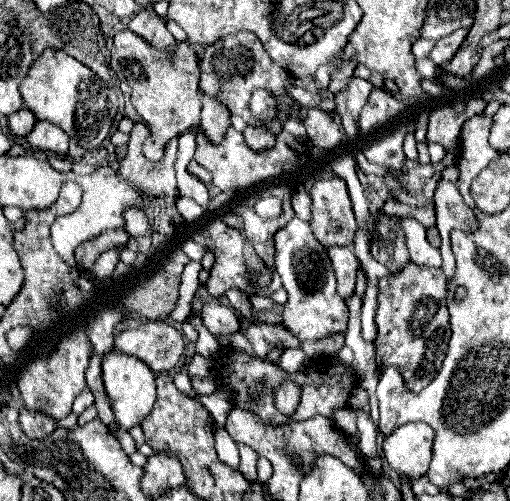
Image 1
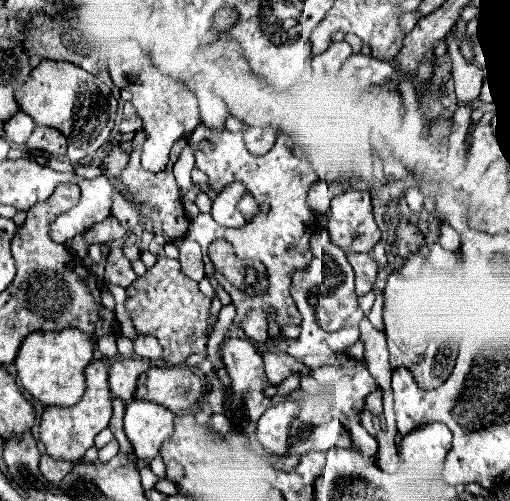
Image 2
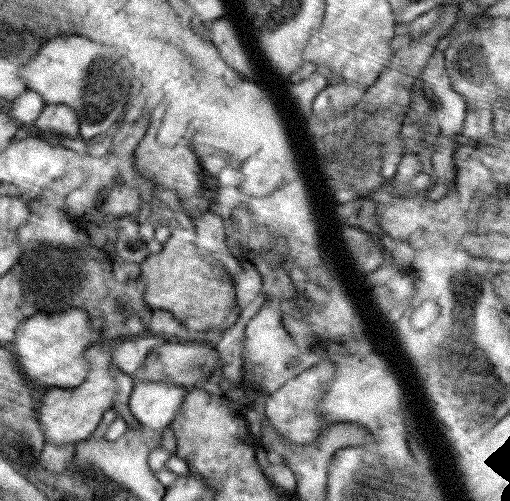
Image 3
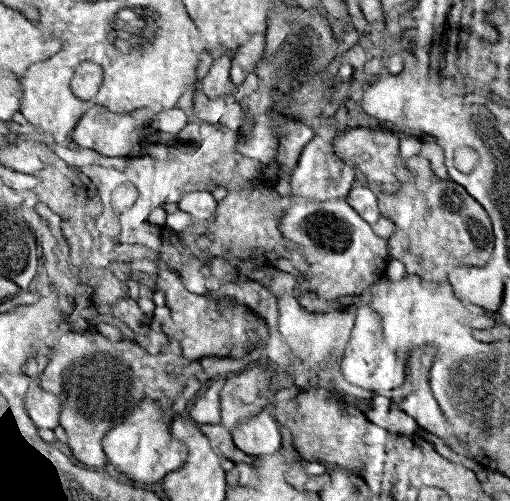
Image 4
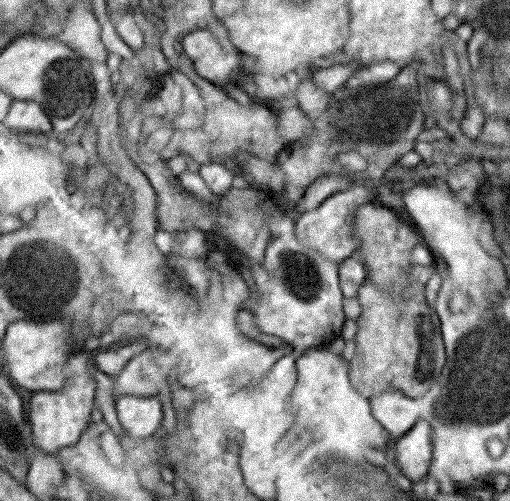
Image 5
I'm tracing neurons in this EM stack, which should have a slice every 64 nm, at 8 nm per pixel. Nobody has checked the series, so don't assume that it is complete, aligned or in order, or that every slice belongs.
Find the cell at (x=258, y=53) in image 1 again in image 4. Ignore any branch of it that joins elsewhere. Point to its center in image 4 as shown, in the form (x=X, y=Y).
(x=110, y=134)

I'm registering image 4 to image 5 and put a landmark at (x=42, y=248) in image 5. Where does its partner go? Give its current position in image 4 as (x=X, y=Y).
(x=81, y=361)

